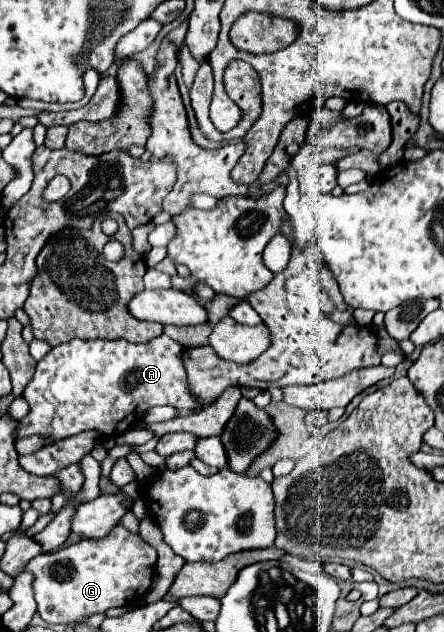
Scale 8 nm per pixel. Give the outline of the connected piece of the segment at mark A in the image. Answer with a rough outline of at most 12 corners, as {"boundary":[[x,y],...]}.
{"boundary":[[72,339],[38,363],[16,439],[116,437],[200,411],[182,345]]}

